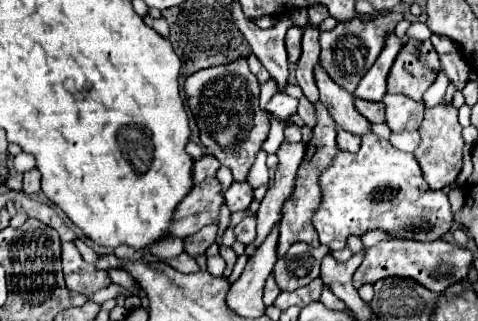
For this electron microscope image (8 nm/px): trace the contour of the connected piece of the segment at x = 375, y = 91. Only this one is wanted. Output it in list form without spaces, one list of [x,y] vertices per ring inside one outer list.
[[[388,33],[388,39],[384,43],[384,51],[380,51],[376,63],[370,67],[370,71],[364,75],[364,79],[358,83],[354,97],[366,99],[366,101],[380,101],[386,93],[386,75],[400,51],[400,39],[396,33]]]

